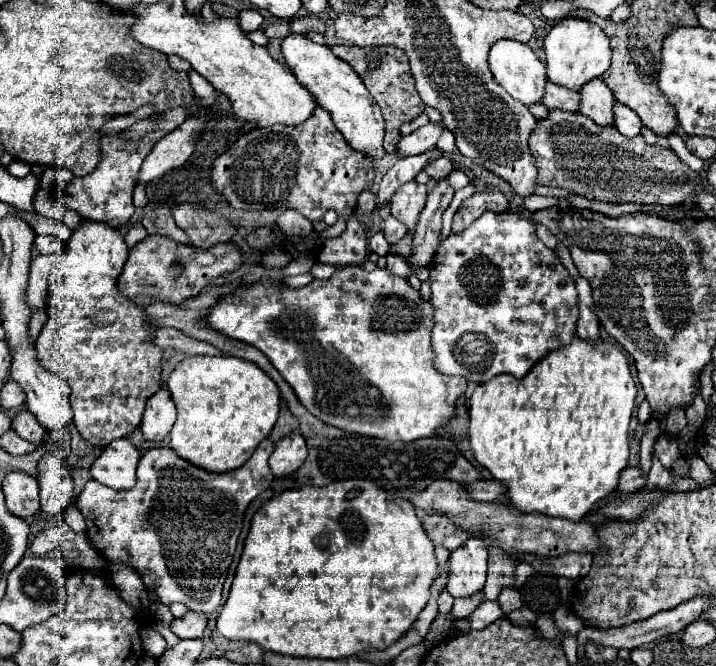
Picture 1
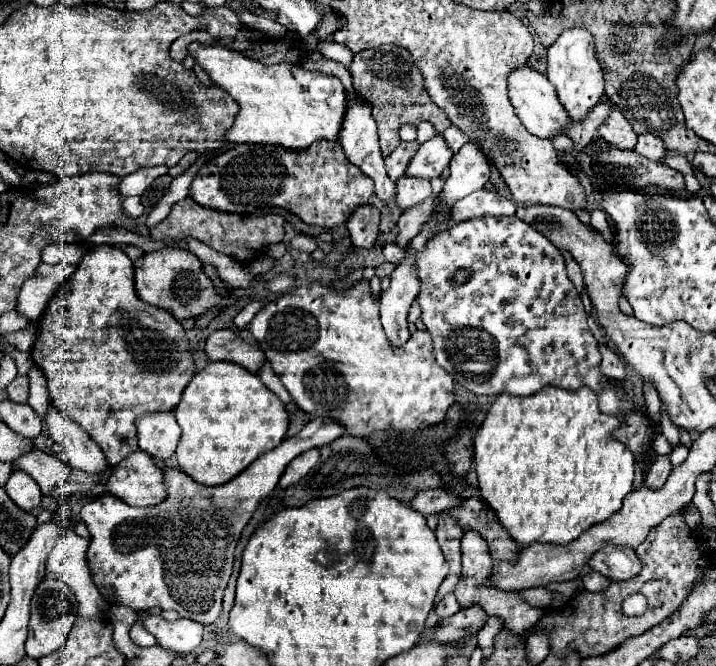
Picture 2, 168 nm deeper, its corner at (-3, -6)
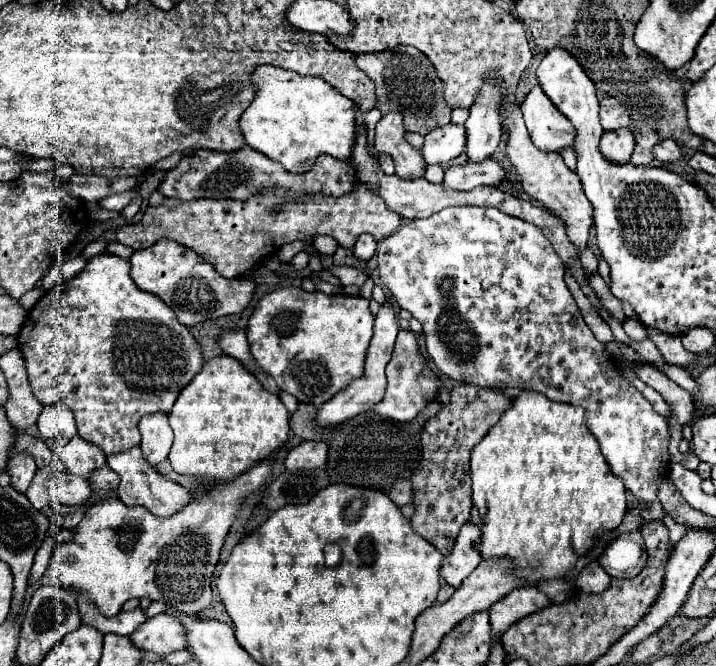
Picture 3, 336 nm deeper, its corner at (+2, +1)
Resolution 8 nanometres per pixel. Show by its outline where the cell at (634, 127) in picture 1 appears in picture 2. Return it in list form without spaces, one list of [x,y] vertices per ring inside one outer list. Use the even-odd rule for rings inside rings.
[[[639,133],[637,135],[637,145],[635,145],[635,153],[645,155],[653,161],[663,161],[665,155],[665,147],[663,141],[651,133]]]

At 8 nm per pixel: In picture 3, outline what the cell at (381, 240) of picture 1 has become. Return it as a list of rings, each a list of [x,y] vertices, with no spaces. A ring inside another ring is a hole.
[[[456,206],[456,208],[444,208],[442,212],[422,218],[422,220],[412,220],[408,224],[404,224],[402,228],[398,228],[398,232],[386,236],[384,240],[378,242],[376,248],[376,256],[378,256],[378,272],[380,272],[380,280],[382,286],[390,292],[392,300],[398,304],[398,308],[404,308],[412,314],[412,318],[416,318],[422,328],[424,328],[424,340],[426,340],[426,350],[430,354],[430,358],[434,360],[436,368],[446,374],[448,378],[462,382],[462,384],[476,384],[482,388],[496,388],[496,390],[506,390],[506,388],[520,388],[520,390],[534,390],[544,394],[546,398],[554,400],[554,402],[566,402],[566,404],[578,404],[586,410],[586,426],[590,428],[590,432],[594,434],[594,438],[600,444],[600,450],[608,462],[608,466],[614,470],[614,474],[618,478],[624,480],[624,486],[628,492],[632,492],[640,502],[650,504],[654,500],[658,500],[658,482],[662,478],[668,476],[670,472],[670,454],[668,454],[668,442],[670,442],[670,432],[668,432],[668,424],[662,416],[658,416],[654,412],[654,408],[650,408],[650,402],[634,388],[634,384],[630,384],[628,380],[622,380],[620,372],[618,372],[618,362],[612,354],[606,352],[606,348],[594,338],[594,334],[590,332],[590,328],[586,326],[586,322],[582,320],[582,314],[576,306],[576,302],[572,300],[566,284],[564,284],[564,272],[566,266],[560,260],[560,256],[554,252],[554,248],[550,246],[550,242],[542,236],[542,232],[534,226],[528,224],[520,218],[502,214],[496,208],[468,208],[468,206]],[[442,280],[452,280],[452,288],[450,290],[442,290]]]

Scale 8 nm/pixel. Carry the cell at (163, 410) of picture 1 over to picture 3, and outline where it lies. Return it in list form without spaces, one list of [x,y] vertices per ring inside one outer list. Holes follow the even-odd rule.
[[[150,414],[140,420],[140,434],[142,434],[142,454],[150,466],[158,466],[168,458],[172,448],[172,428],[168,424],[166,414]]]

